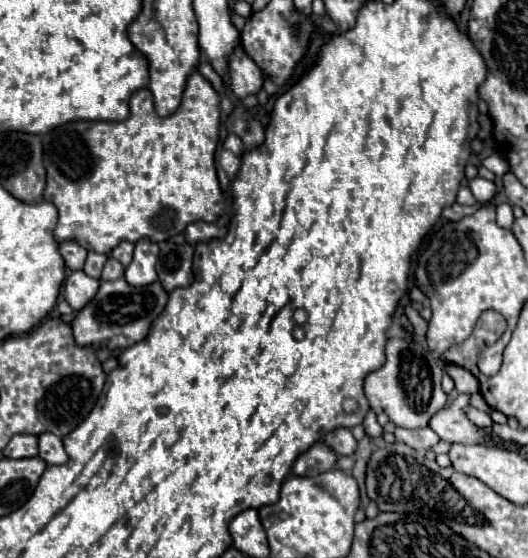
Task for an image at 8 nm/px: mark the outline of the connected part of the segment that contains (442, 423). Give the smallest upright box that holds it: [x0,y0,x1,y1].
[429,394,495,445]

